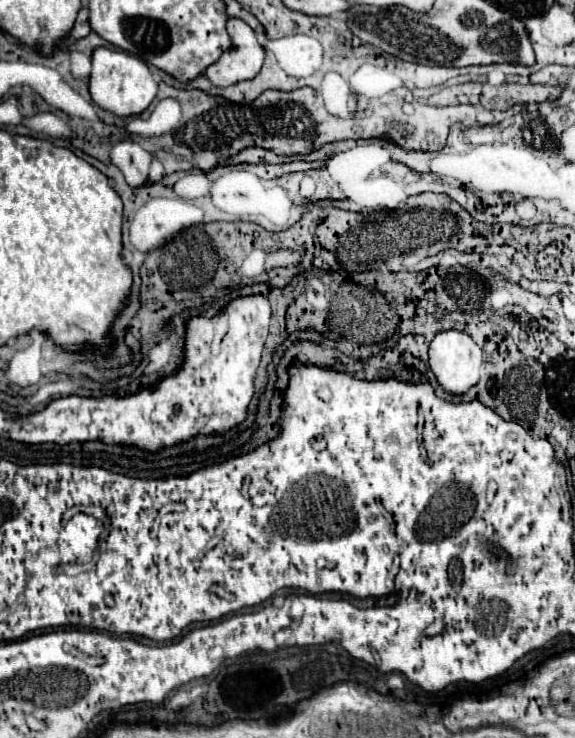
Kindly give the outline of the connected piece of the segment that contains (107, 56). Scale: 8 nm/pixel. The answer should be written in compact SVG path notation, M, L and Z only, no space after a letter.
M99 46L91 54L91 74L89 74L89 92L95 104L101 108L117 114L117 116L131 116L141 114L157 94L157 82L153 80L149 66L123 50L111 50Z

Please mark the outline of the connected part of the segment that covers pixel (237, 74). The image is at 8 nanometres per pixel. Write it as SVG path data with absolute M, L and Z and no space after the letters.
M229 18L227 32L233 40L233 48L223 52L221 60L207 66L205 70L205 76L215 86L231 86L253 78L261 70L265 58L265 48L257 42L255 32L243 20Z

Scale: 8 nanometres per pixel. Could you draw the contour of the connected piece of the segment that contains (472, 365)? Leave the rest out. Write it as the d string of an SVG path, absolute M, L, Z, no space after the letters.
M443 330L437 332L431 346L429 346L429 366L437 376L437 382L453 394L463 394L467 392L471 386L475 386L479 382L479 374L481 374L481 366L483 366L483 352L481 348L471 340L469 334L461 332L461 330Z

